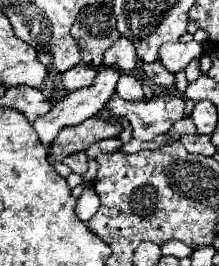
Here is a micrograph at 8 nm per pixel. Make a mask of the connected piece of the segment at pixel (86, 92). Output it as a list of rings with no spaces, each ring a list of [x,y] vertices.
[[[100,68],[90,88],[68,92],[60,102],[52,106],[48,114],[44,114],[44,118],[36,118],[34,130],[38,132],[40,142],[50,144],[60,132],[60,128],[80,124],[86,118],[94,116],[98,110],[102,110],[108,98],[114,94],[120,74],[120,70]]]

